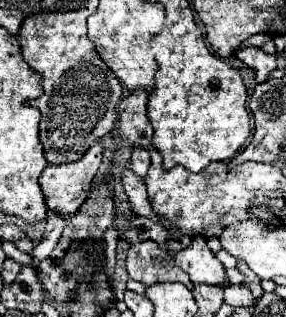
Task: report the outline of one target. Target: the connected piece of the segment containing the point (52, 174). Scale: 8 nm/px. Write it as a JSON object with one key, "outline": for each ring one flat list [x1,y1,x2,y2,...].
{"outline":[[102,140,72,164,48,164,40,176,40,186,48,208,58,214,74,214,90,192,90,182,102,162]]}

